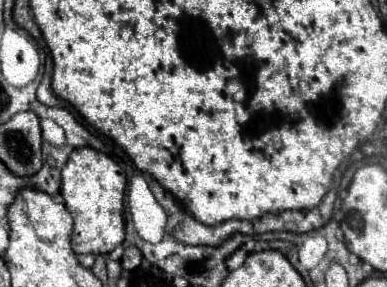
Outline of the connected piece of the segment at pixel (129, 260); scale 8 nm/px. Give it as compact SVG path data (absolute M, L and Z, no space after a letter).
M130 245L130 247L126 247L124 257L122 257L120 263L122 263L122 267L124 267L126 271L132 271L132 269L140 267L140 261L142 261L142 253L140 253L140 249L134 247L134 245Z

